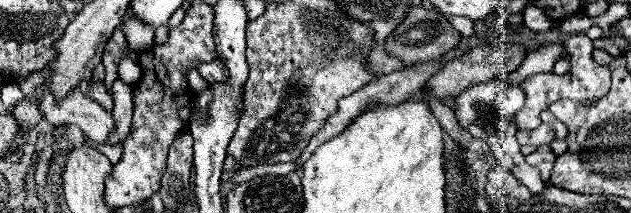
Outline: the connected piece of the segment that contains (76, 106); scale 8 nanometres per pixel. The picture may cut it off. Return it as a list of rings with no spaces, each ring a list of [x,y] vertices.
[[[72,90],[72,94],[62,100],[62,104],[42,104],[46,108],[46,120],[54,126],[76,124],[88,140],[104,144],[108,136],[116,130],[116,120],[112,112],[104,110],[98,102],[90,100],[86,94]]]

